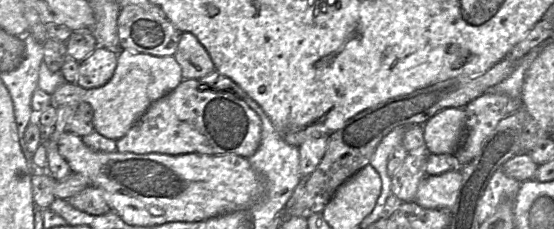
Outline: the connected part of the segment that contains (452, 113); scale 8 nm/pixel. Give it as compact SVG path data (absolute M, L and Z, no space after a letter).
M449 107L423 124L424 141L431 154L454 154L465 133L464 108Z

